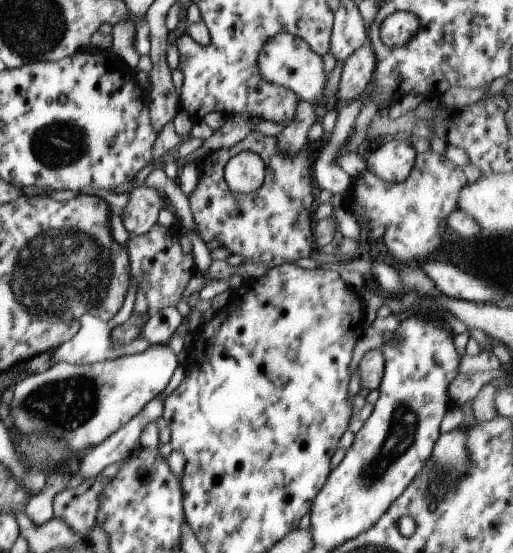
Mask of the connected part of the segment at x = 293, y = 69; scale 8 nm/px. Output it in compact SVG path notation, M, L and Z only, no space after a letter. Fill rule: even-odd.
M282 33L271 38L264 44L262 52L258 55L258 70L266 82L292 90L296 96L310 102L311 105L316 106L322 100L327 100L324 90L326 90L325 84L328 82L328 74L324 74L322 57L300 37L290 33Z

